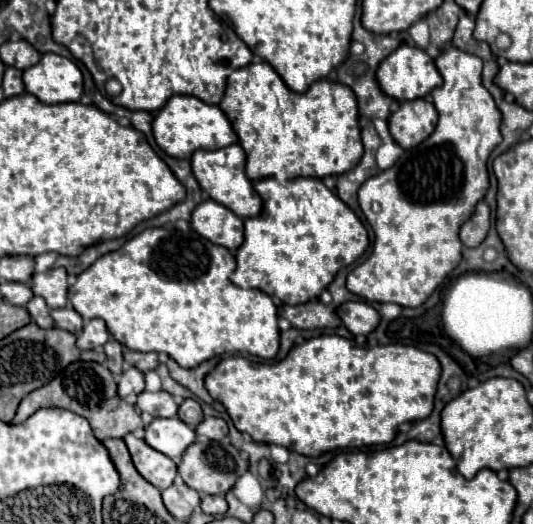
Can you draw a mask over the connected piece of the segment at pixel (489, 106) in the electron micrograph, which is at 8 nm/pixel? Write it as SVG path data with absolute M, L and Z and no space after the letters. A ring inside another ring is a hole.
M447 48L435 64L443 76L443 86L431 92L433 104L439 112L439 122L433 134L411 152L405 152L389 170L371 176L359 188L359 206L375 232L375 242L371 256L359 268L349 272L347 288L371 302L395 302L409 308L421 306L443 278L461 262L463 244L459 240L459 228L473 216L477 202L489 188L487 158L501 142L501 110L497 110L493 96L481 82L483 62L459 48ZM371 204L379 204L379 212L373 212Z

